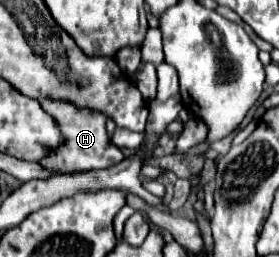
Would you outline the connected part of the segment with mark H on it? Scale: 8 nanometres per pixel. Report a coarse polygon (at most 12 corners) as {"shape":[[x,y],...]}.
{"shape":[[41,99],[65,143],[41,159],[47,169],[117,165],[101,113]]}

